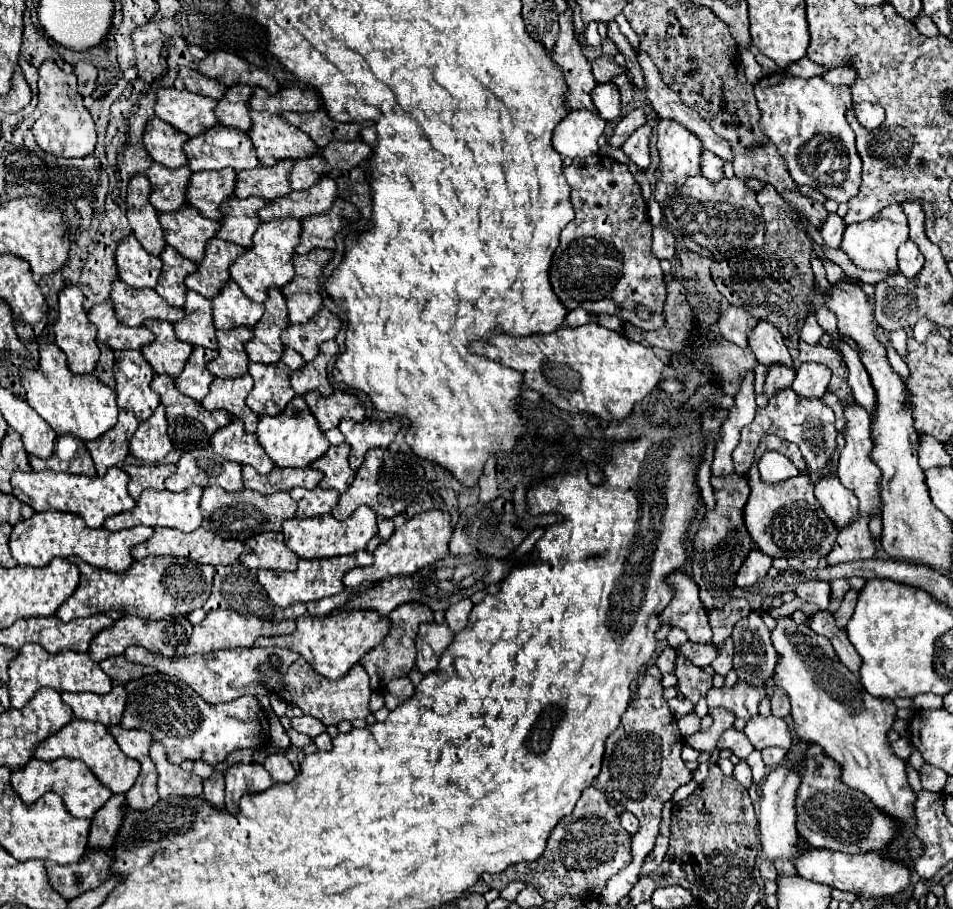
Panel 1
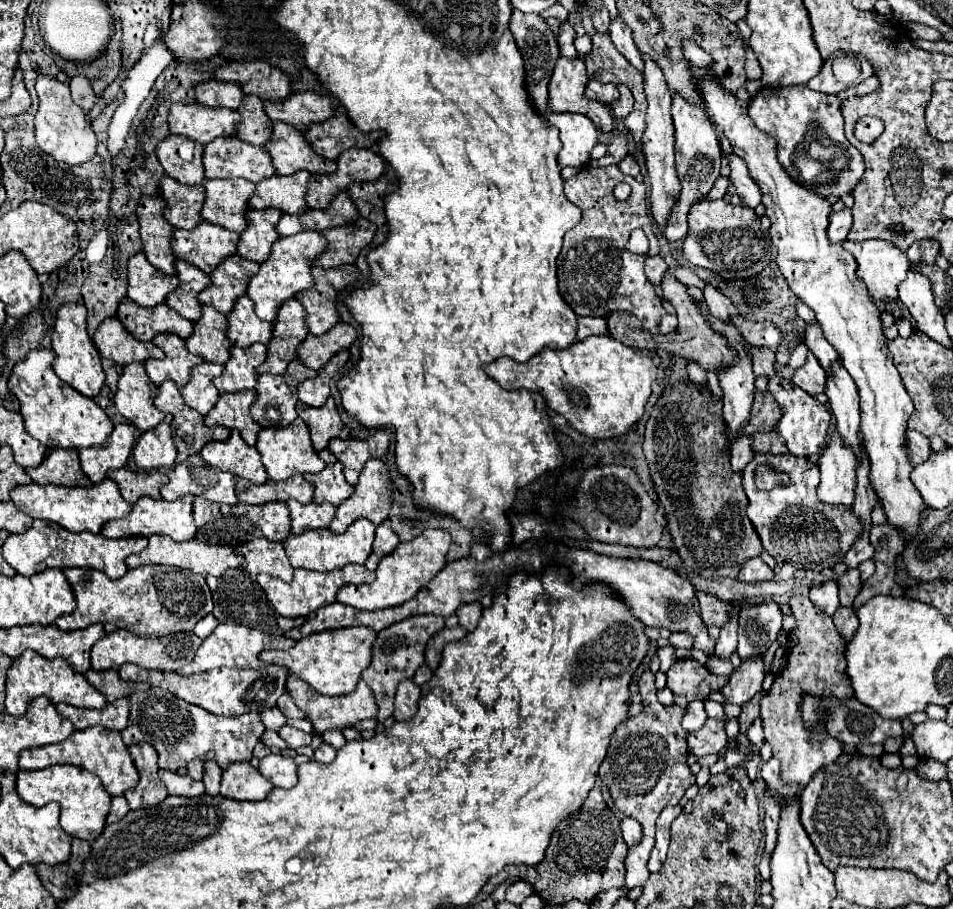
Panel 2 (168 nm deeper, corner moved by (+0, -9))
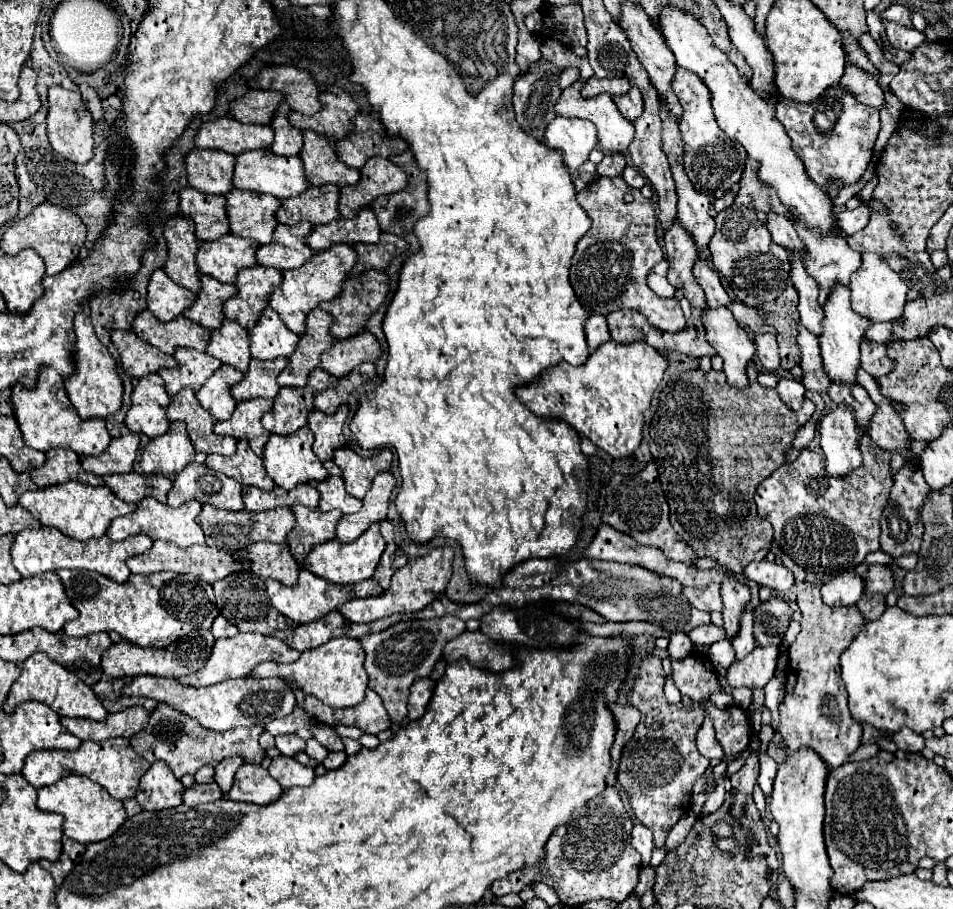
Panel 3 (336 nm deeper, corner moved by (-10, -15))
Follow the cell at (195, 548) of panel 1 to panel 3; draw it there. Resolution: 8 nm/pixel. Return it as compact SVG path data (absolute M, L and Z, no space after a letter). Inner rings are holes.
M153 542L151 550L149 552L143 552L143 554L137 554L137 556L131 556L127 560L127 566L133 574L151 574L151 572L163 572L163 570L173 570L173 572L179 572L179 574L191 574L195 578L201 578L201 580L207 580L209 584L213 584L215 580L221 580L233 572L239 572L241 570L241 562L235 560L231 554L219 550L219 548L211 548L211 546L189 546L189 548L179 548L171 542Z

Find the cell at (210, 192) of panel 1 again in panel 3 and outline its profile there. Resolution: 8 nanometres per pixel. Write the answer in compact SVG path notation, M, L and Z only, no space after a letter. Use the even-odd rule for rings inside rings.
M233 188L227 196L227 216L231 234L241 238L253 238L259 244L269 244L279 224L277 210L281 200L275 196L259 196L257 192L241 192Z

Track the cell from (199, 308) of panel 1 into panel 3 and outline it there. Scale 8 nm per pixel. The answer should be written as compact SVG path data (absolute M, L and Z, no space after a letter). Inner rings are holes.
M225 320L221 328L211 332L207 354L223 360L223 364L229 364L241 372L247 372L251 362L247 330L237 326L233 320Z

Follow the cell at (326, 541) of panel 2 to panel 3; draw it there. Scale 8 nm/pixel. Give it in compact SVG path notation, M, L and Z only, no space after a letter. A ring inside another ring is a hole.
M371 524L351 544L343 544L337 538L327 544L319 544L319 548L315 548L315 552L311 552L311 556L307 556L305 568L329 582L335 582L335 584L357 584L357 582L363 582L373 576L383 550L385 550L385 540L379 532L379 524Z

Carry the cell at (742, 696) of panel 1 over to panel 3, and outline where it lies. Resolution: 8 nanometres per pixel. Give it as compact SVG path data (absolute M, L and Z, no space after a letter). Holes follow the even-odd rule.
M773 644L753 648L753 652L749 652L743 660L727 668L729 684L733 688L739 688L739 686L763 688L773 678L777 656L779 656L779 648Z

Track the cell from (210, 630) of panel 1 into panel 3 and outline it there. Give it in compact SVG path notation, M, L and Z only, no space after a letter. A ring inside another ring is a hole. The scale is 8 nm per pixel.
M239 632L237 636L233 638L221 638L215 642L215 648L205 664L203 670L195 672L195 674L187 674L183 678L179 678L179 682L183 686L195 686L195 688L201 688L201 686L213 686L213 684L219 684L223 680L229 680L229 678L243 678L251 672L253 666L257 666L259 662L277 662L277 664L289 664L289 662L295 662L301 654L295 652L293 648L287 648L287 644L283 644L281 640L273 638L273 636L263 636L263 634L245 634L245 632Z

